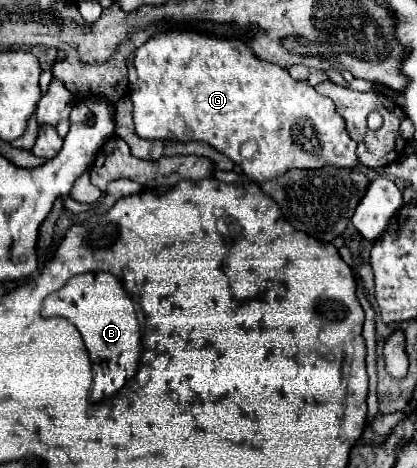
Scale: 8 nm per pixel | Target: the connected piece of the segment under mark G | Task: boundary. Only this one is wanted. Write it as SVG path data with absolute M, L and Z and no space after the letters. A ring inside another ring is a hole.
M171 30L171 32L163 32L151 40L147 40L141 48L135 50L133 56L127 58L127 66L129 66L129 88L131 88L131 102L133 102L133 120L135 120L135 132L141 136L141 138L149 138L149 140L181 140L181 142L189 142L189 140L203 140L207 144L211 144L213 148L217 148L221 154L225 154L227 158L231 158L235 164L239 164L243 168L243 172L255 180L255 182L265 182L265 180L271 180L271 178L277 178L277 176L283 176L287 170L293 170L293 168L321 168L321 166L337 166L337 168L355 168L359 166L359 160L357 160L357 144L349 138L347 130L345 130L345 122L343 118L337 114L335 110L335 104L333 100L321 96L315 92L315 88L311 88L307 82L299 82L299 80L293 80L289 76L287 70L275 66L275 64L269 64L269 62L263 62L259 58L255 58L255 54L245 46L245 42L241 40L217 40L217 38L209 38L209 36L203 36L203 34L195 34L191 30ZM247 140L257 140L259 144L259 150L253 158L243 158L239 148L243 142Z

